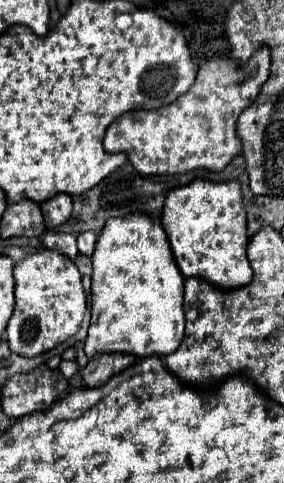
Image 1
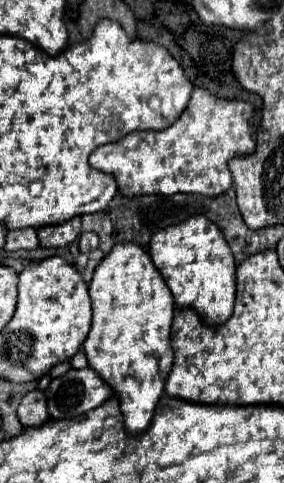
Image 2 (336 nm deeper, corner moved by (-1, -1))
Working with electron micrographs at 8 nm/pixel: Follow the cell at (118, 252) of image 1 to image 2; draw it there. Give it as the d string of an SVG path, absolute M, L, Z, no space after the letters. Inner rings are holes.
M118 242L96 266L90 298L92 328L84 342L86 358L90 368L120 396L126 430L138 434L150 424L174 362L170 344L170 324L174 318L172 292L140 244Z

